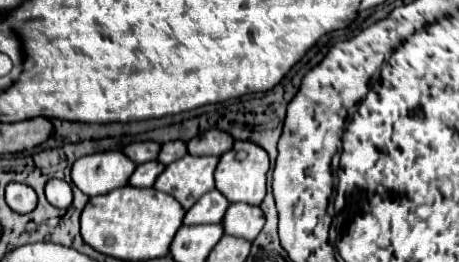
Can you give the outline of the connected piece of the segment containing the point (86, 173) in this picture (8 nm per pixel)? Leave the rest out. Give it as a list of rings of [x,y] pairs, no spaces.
[[[101,151],[77,159],[71,169],[71,179],[85,195],[95,197],[127,185],[135,167],[121,151]]]

